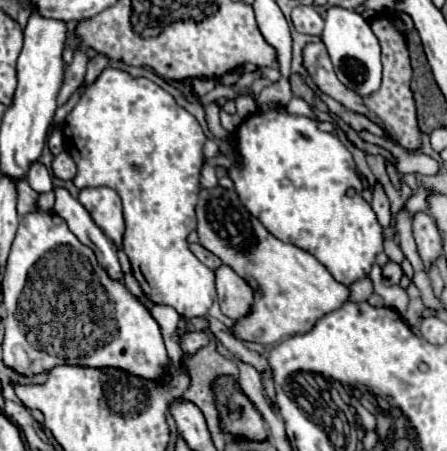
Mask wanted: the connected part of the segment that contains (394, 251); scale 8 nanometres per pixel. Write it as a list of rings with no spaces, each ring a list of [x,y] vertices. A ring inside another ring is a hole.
[[[388,227],[388,229],[384,231],[384,237],[386,237],[384,253],[386,253],[390,259],[396,259],[396,263],[402,263],[404,255],[402,255],[400,247],[398,247],[398,245],[396,245],[396,241],[394,241],[394,229],[392,229],[392,227]]]

